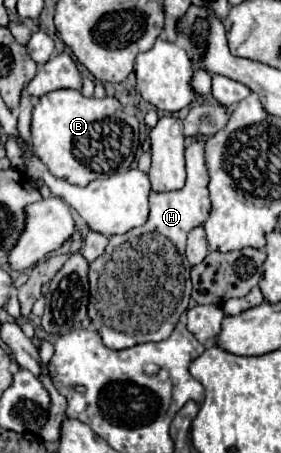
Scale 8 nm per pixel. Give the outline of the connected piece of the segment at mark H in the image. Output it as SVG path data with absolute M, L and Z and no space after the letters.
M203 141L185 149L187 181L179 191L149 195L149 219L125 235L109 239L107 249L89 265L89 317L103 343L111 349L127 349L147 341L163 341L171 335L191 299L191 265L185 257L187 233L203 225L211 211Z

